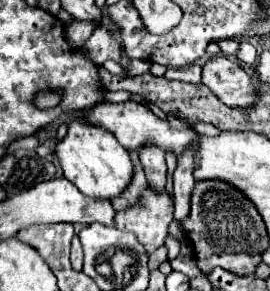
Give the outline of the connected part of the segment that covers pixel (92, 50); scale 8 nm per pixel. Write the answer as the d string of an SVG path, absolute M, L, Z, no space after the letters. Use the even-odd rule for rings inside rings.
M98 27L96 33L78 51L88 55L96 65L104 65L104 61L108 59L114 59L116 63L120 63L120 57L122 57L120 43L116 41L114 33L104 27Z

